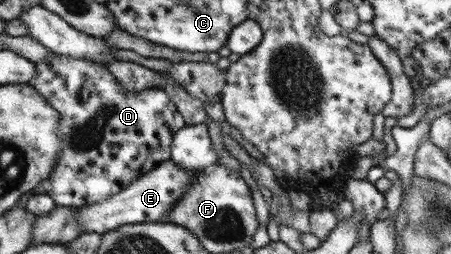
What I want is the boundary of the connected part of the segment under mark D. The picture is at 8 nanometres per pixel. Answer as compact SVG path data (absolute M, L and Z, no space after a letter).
M55 55L53 57L47 57L45 61L37 61L33 63L33 70L35 71L34 77L30 79L30 84L41 97L45 99L45 102L54 108L58 112L58 133L60 138L60 152L58 152L57 162L54 163L54 167L50 170L49 176L45 181L46 192L51 200L53 200L56 207L83 207L91 204L102 202L103 200L117 194L121 189L124 189L130 182L136 180L141 176L141 173L148 173L156 164L170 159L170 142L172 141L173 133L176 133L184 124L183 117L179 114L179 111L175 108L174 103L168 97L168 92L165 89L153 89L146 88L145 90L139 90L134 92L124 92L117 84L113 75L108 71L105 64L93 63L81 59L63 57L62 55Z

